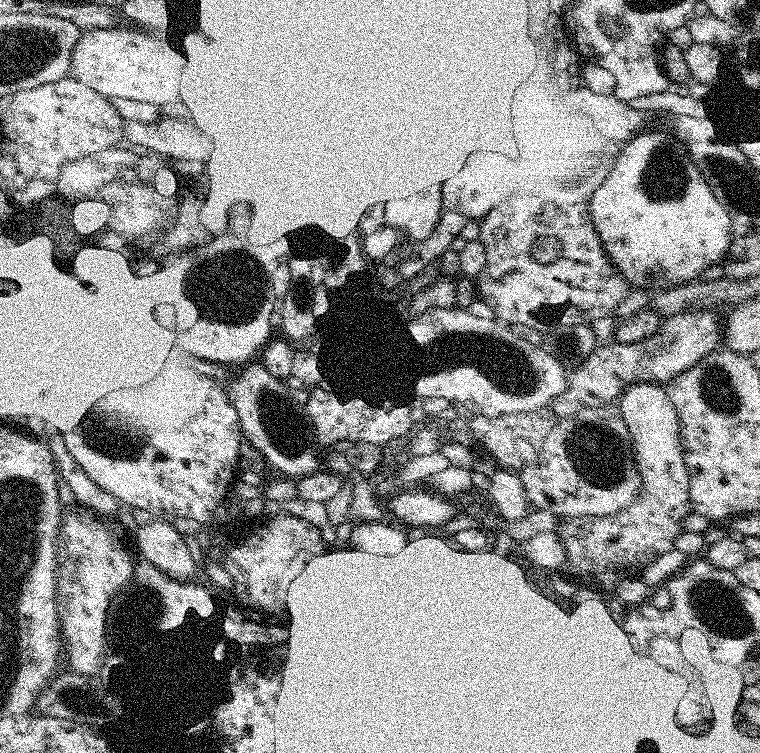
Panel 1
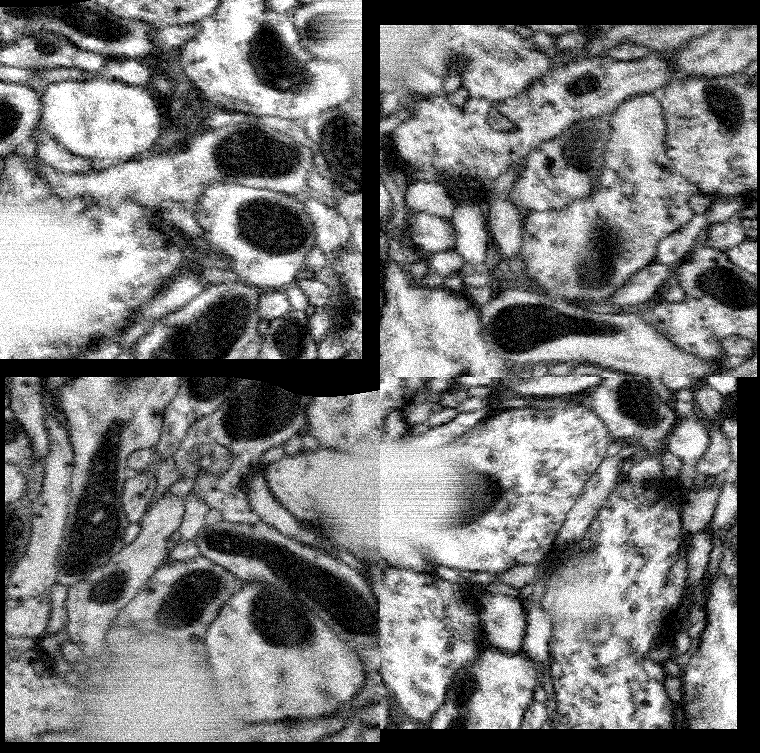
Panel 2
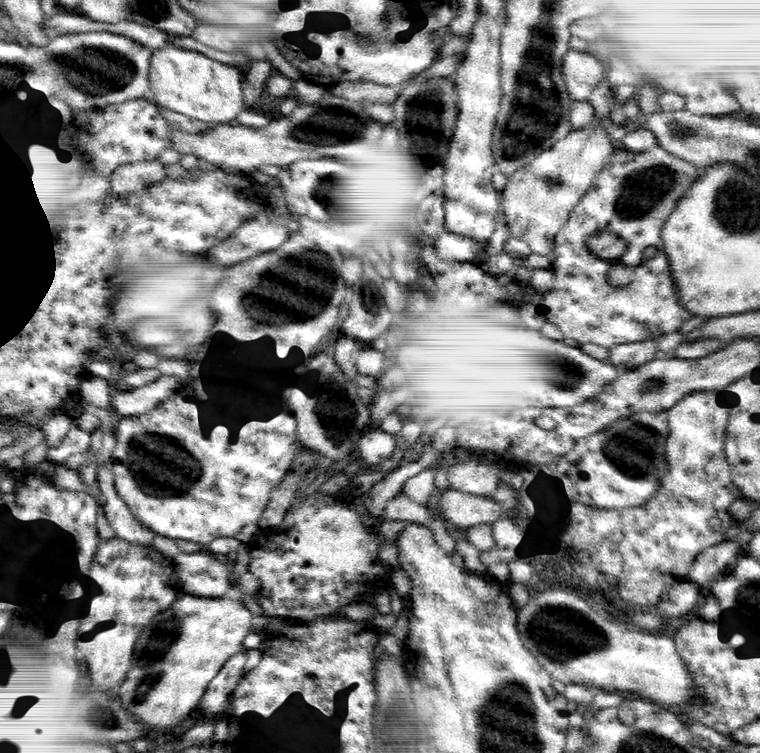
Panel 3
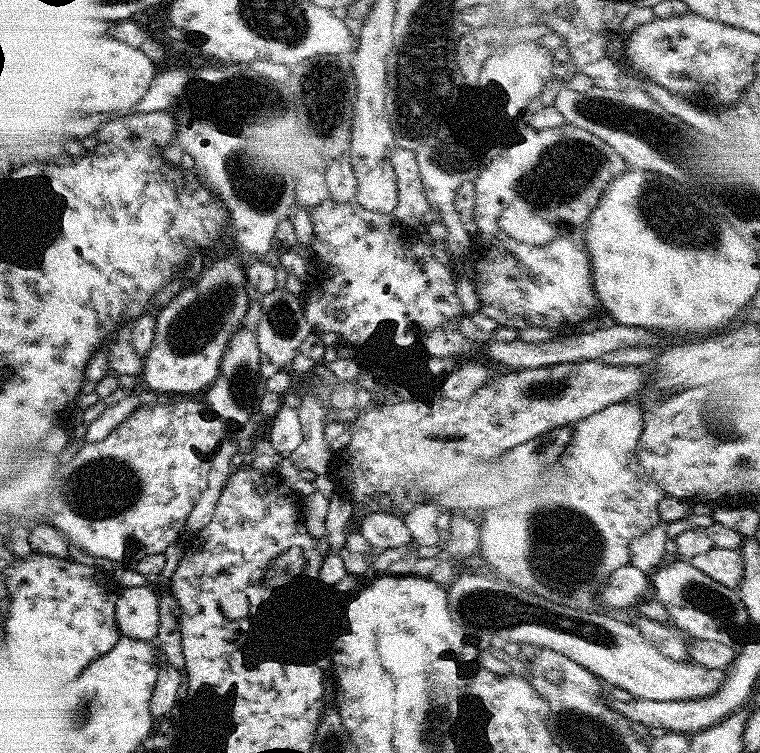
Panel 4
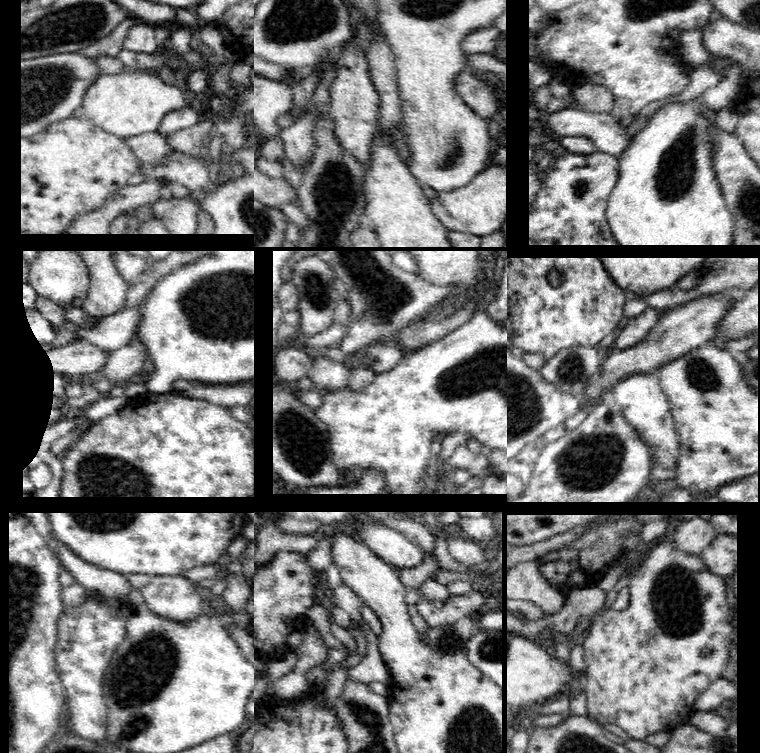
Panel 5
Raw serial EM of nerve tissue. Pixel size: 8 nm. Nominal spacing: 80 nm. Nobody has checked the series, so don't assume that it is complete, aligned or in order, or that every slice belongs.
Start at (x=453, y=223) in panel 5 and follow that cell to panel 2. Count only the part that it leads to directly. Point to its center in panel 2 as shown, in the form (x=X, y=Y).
(x=96, y=599)

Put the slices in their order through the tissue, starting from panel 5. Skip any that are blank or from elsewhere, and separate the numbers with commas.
5, 1, 3, 2, 4

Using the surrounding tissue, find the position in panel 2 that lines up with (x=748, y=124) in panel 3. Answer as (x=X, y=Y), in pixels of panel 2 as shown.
(x=271, y=532)

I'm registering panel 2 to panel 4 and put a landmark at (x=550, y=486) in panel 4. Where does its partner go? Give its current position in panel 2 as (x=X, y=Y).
(x=588, y=185)

